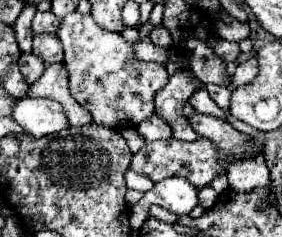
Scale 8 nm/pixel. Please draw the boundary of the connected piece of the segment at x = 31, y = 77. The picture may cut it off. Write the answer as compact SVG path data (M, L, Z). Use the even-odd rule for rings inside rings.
M22 53L22 55L20 55L20 61L18 61L18 67L20 67L24 79L26 79L28 83L34 83L34 81L44 73L44 67L46 67L46 65L44 65L42 59L38 59L34 53Z

